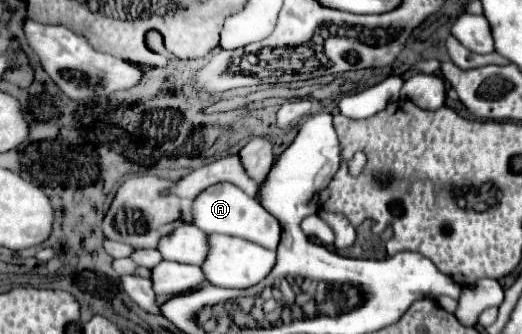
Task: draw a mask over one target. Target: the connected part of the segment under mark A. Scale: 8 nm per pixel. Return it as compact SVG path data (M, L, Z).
M228 182L214 184L196 196L192 204L192 224L204 232L218 232L256 242L258 246L266 246L268 250L274 250L280 242L280 224L276 222L276 218L270 216L256 198L246 196L238 186Z

